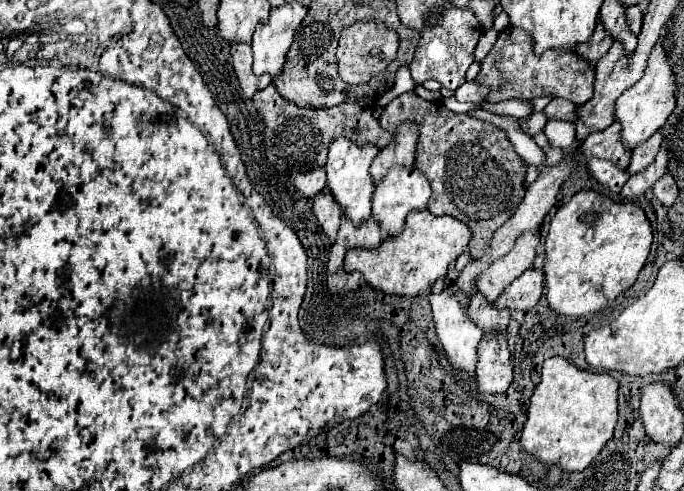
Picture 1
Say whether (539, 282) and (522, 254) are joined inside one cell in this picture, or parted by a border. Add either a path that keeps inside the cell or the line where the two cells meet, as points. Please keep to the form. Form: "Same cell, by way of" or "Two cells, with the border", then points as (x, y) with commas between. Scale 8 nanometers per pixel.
Two cells, with the border (495, 304), (497, 297), (505, 290), (505, 287), (508, 287), (509, 283), (512, 283), (519, 275), (522, 275), (522, 272), (525, 272), (532, 266)

